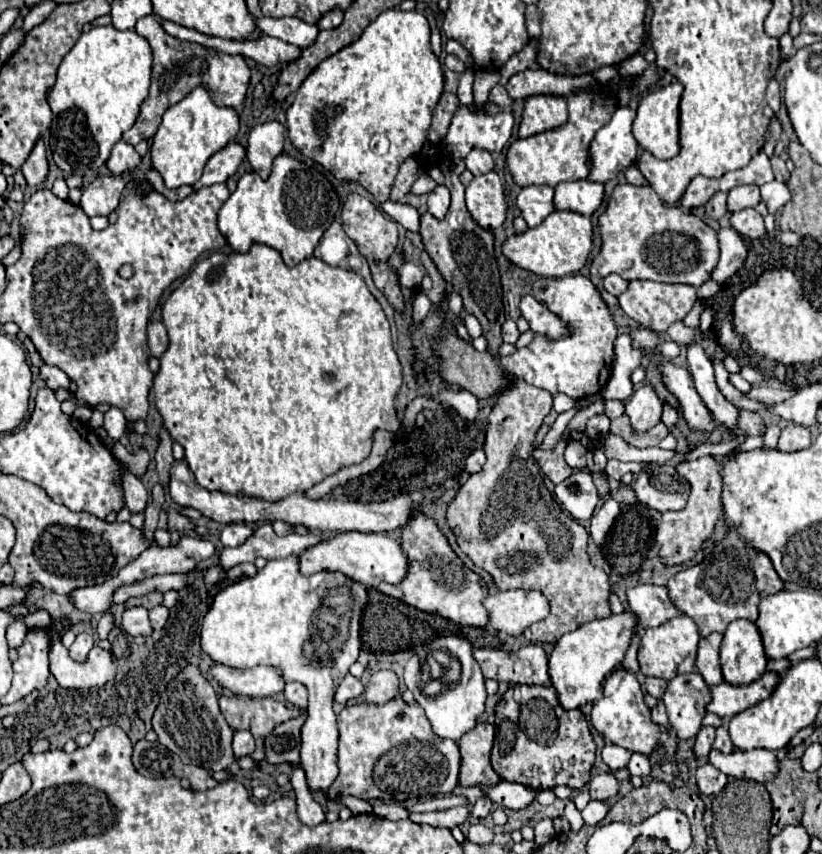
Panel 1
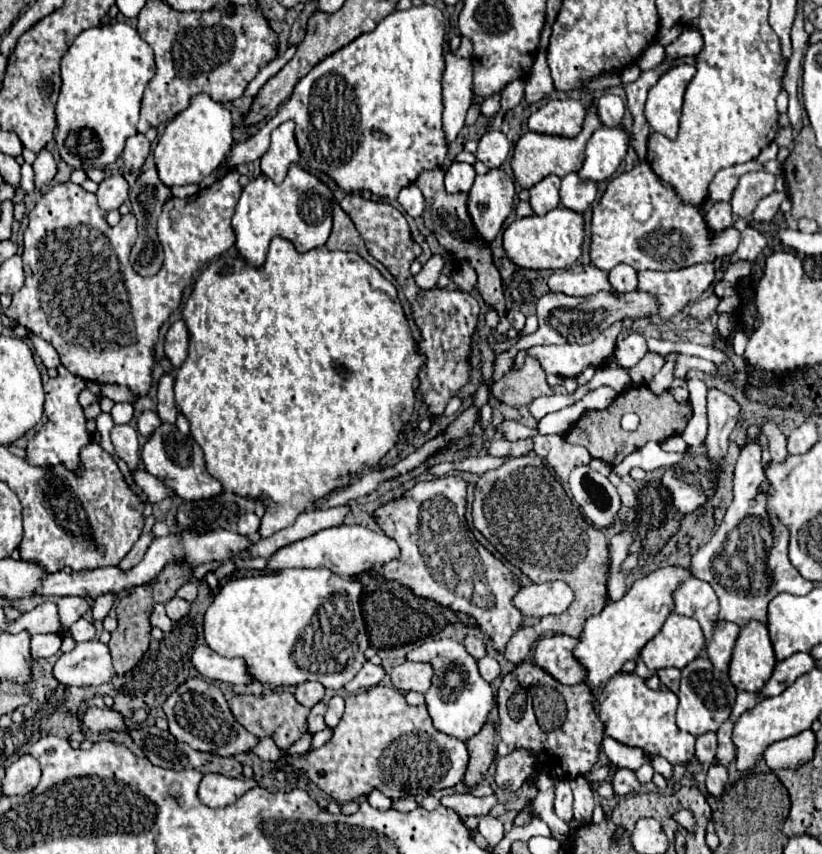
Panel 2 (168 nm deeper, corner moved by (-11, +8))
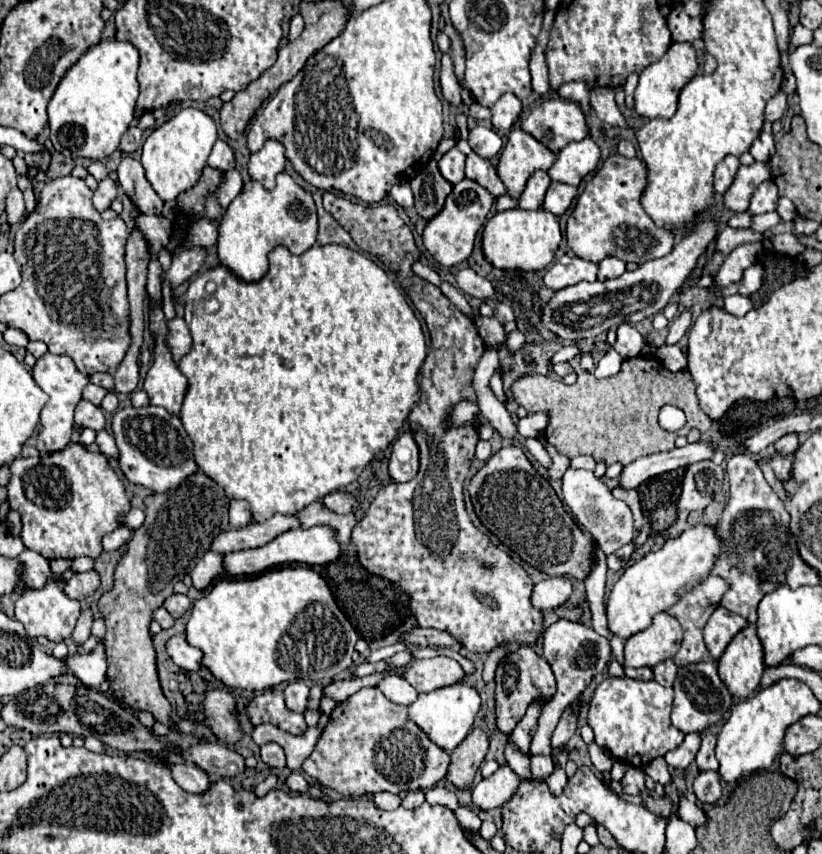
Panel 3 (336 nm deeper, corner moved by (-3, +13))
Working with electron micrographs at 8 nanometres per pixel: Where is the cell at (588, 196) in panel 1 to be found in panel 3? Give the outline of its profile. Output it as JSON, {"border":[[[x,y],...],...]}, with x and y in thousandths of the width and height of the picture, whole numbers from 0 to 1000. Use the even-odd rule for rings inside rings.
{"border":[[[672,213],[664,222],[664,230],[662,230],[662,237],[657,244],[681,255],[693,244],[698,230],[701,230],[701,218]]]}

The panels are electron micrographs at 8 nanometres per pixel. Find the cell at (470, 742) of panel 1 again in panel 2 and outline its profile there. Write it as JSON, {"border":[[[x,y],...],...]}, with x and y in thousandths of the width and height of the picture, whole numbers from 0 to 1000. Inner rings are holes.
{"border":[[[591,847],[577,863],[567,868],[567,875],[572,879],[572,893],[564,907],[567,922],[577,922],[586,917],[594,898],[601,891],[603,884],[603,854],[599,847]]]}

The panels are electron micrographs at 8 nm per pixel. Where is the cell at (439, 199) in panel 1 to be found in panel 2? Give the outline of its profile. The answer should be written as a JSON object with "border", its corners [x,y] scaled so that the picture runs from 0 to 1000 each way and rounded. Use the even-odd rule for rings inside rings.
{"border":[[[550,191],[547,198],[543,200],[543,224],[545,226],[560,226],[560,224],[572,224],[574,214],[577,214],[577,198],[569,191]]]}

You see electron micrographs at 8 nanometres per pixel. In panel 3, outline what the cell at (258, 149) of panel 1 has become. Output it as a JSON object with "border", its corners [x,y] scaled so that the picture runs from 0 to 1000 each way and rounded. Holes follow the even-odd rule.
{"border":[[[326,164],[321,173],[311,180],[304,183],[302,190],[302,204],[307,211],[316,213],[324,222],[331,222],[336,218],[336,204],[345,201],[348,194],[348,183],[345,183],[345,171],[336,164]]]}

